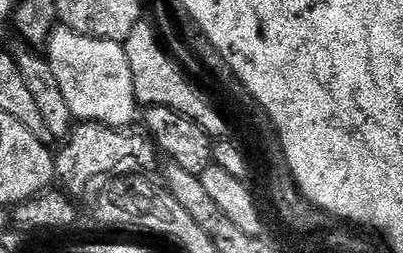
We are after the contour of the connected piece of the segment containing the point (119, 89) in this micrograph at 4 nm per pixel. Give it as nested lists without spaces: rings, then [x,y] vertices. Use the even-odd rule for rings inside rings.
[[[61,26],[48,42],[47,59],[74,121],[106,124],[109,128],[125,130],[136,116],[138,119],[135,82],[131,82],[131,66],[127,66],[124,43],[91,38]]]

